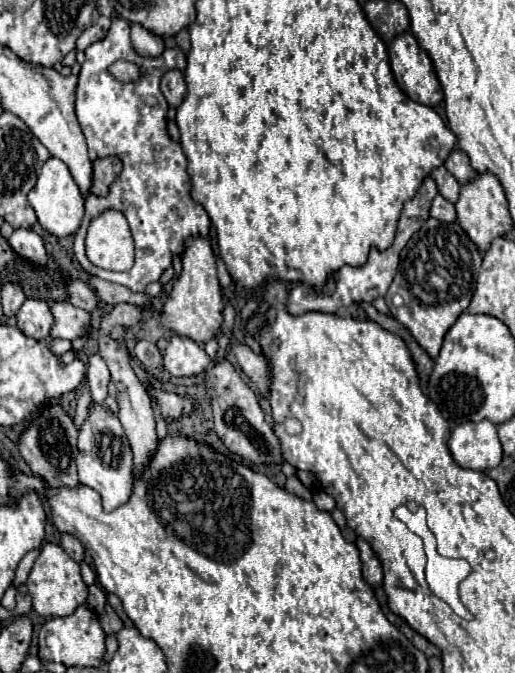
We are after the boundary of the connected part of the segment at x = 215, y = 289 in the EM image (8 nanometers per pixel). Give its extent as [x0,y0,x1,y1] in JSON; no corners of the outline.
[162,235,224,343]

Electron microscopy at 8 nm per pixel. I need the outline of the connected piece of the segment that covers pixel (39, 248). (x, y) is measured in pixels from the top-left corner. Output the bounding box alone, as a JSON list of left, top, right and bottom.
[8,227,46,265]

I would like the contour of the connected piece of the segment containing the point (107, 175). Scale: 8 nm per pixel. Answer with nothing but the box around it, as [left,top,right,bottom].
[92,157,122,197]

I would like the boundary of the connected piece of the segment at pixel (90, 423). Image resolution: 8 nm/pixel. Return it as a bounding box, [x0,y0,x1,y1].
[76,353,134,511]

